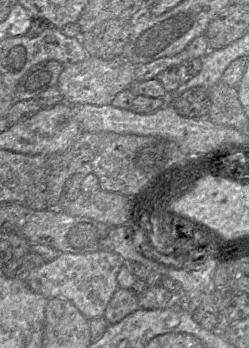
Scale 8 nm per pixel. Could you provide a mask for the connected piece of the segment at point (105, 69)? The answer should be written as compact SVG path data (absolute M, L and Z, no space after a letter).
M88 56L84 61L64 65L57 87L69 104L108 105L118 93L135 83L135 68L136 65L121 56L110 60Z

